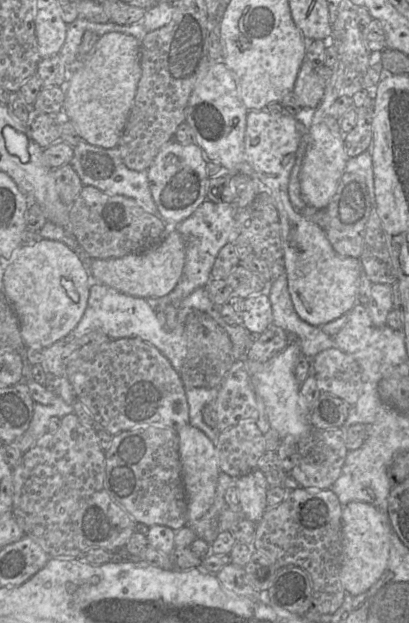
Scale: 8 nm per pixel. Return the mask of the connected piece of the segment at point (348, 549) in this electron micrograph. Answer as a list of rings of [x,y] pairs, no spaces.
[[[354,501],[343,505],[340,580],[346,594],[361,594],[382,576],[390,557],[391,529],[387,514],[372,504]]]

